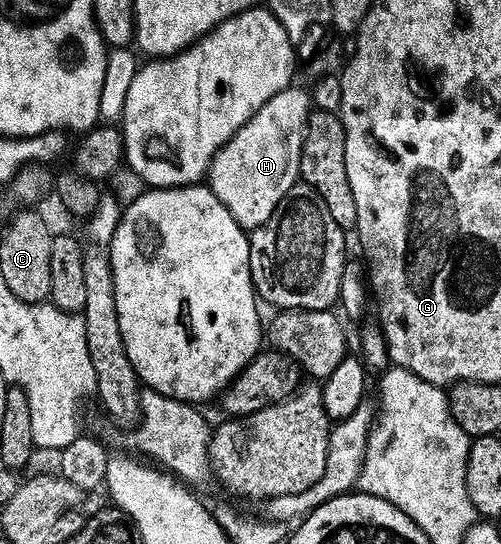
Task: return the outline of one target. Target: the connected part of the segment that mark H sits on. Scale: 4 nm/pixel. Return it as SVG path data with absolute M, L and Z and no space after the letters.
M281 89L260 111L252 114L224 144L210 161L208 188L228 207L232 219L247 231L261 227L284 195L299 184L302 139L308 124L311 98L302 89Z

